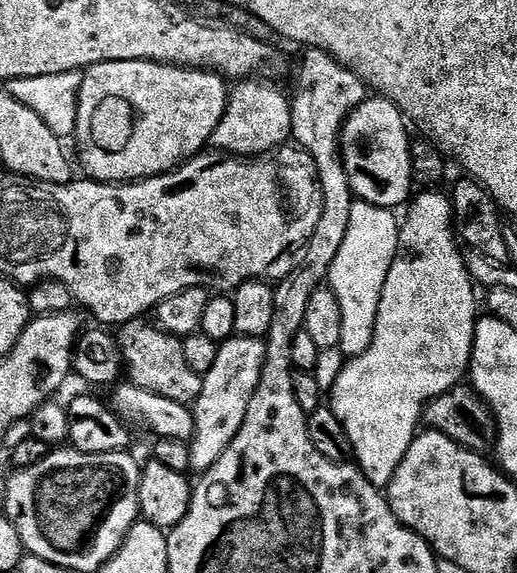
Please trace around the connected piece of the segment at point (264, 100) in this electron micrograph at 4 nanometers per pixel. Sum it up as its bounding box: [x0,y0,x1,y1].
[212,79,293,159]

